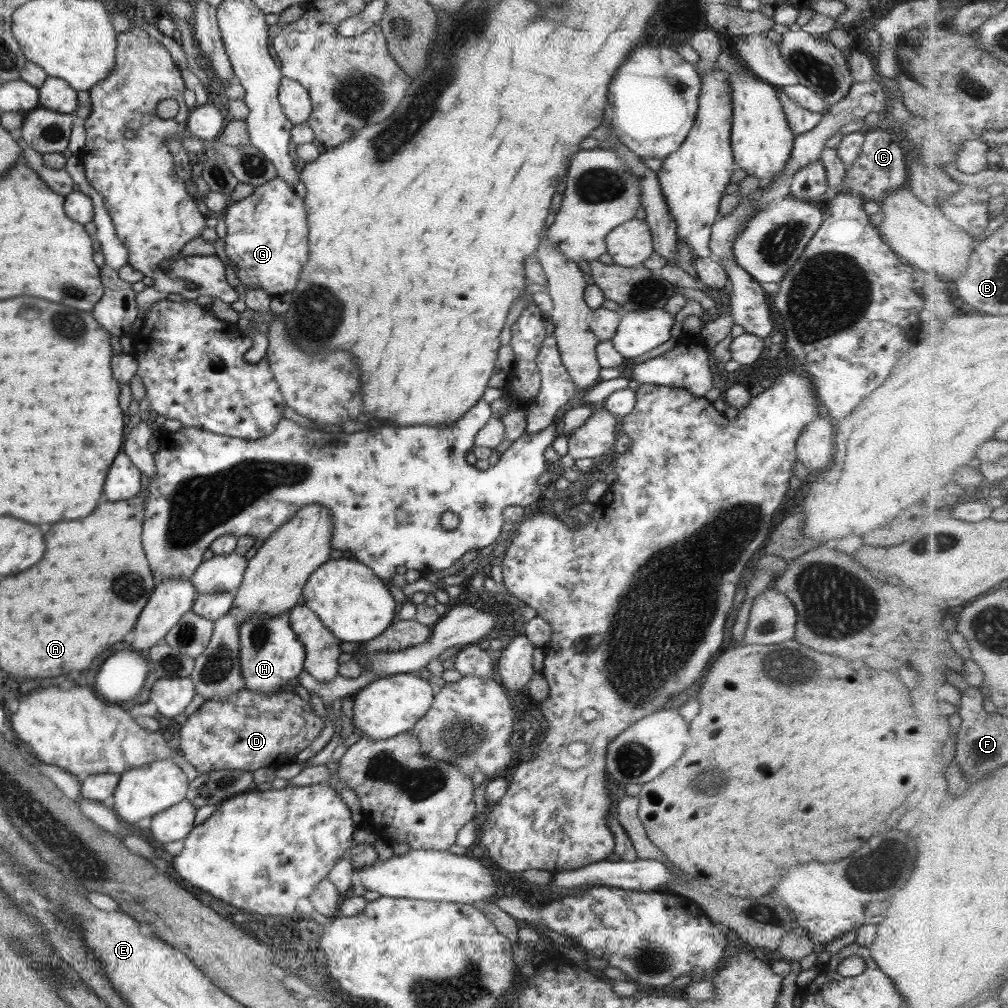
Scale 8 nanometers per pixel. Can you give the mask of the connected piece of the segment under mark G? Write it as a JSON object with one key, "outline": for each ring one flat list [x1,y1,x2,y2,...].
{"outline":[[272,178,266,184,258,186,250,197,230,203,222,223,227,226,225,251,227,256,236,262,236,276,247,290,262,288,266,294,278,296,292,292,298,284,300,272,308,262,308,220,306,220,304,198,300,198,290,184,282,178]]}

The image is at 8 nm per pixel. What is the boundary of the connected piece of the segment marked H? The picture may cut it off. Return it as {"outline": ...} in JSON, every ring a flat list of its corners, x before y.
{"outline":[[287,611,277,618,255,617,244,620,239,627,240,664,246,690,256,694,278,694,288,680,296,678,304,668,306,650,297,634,290,626,290,614]]}

